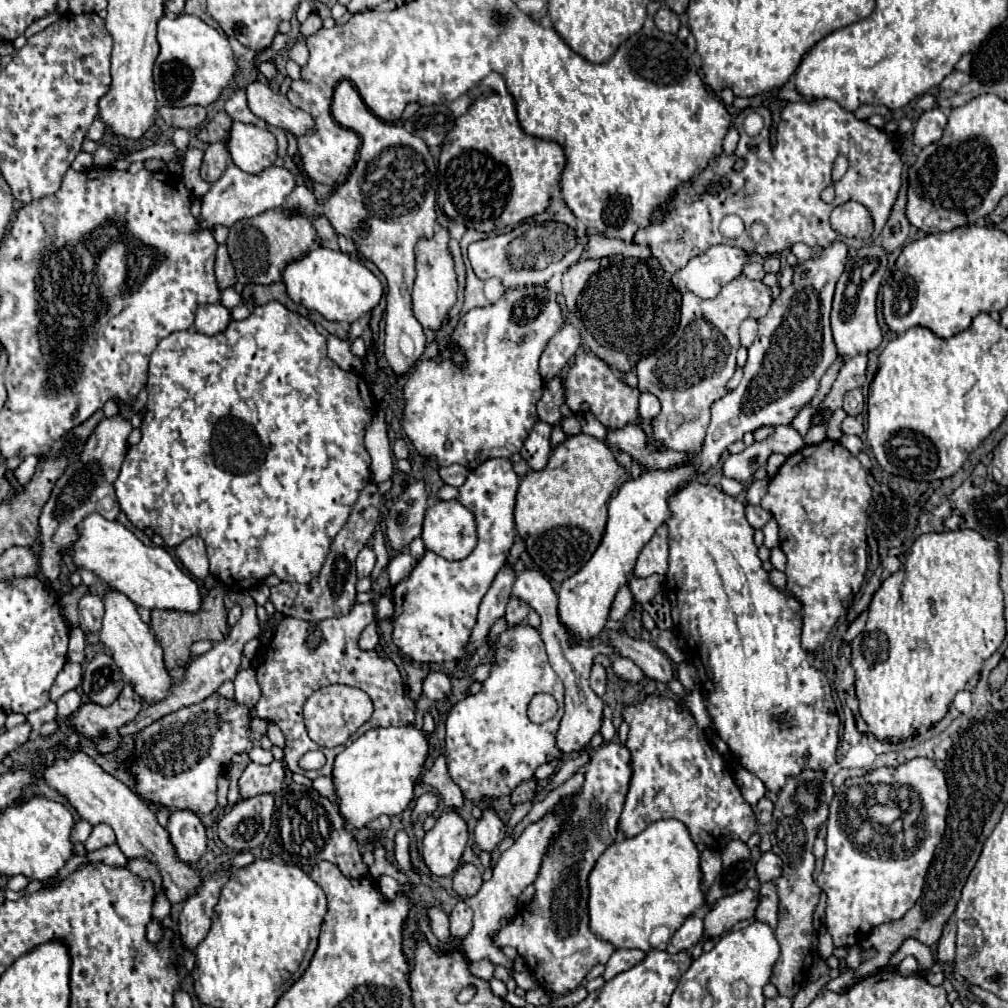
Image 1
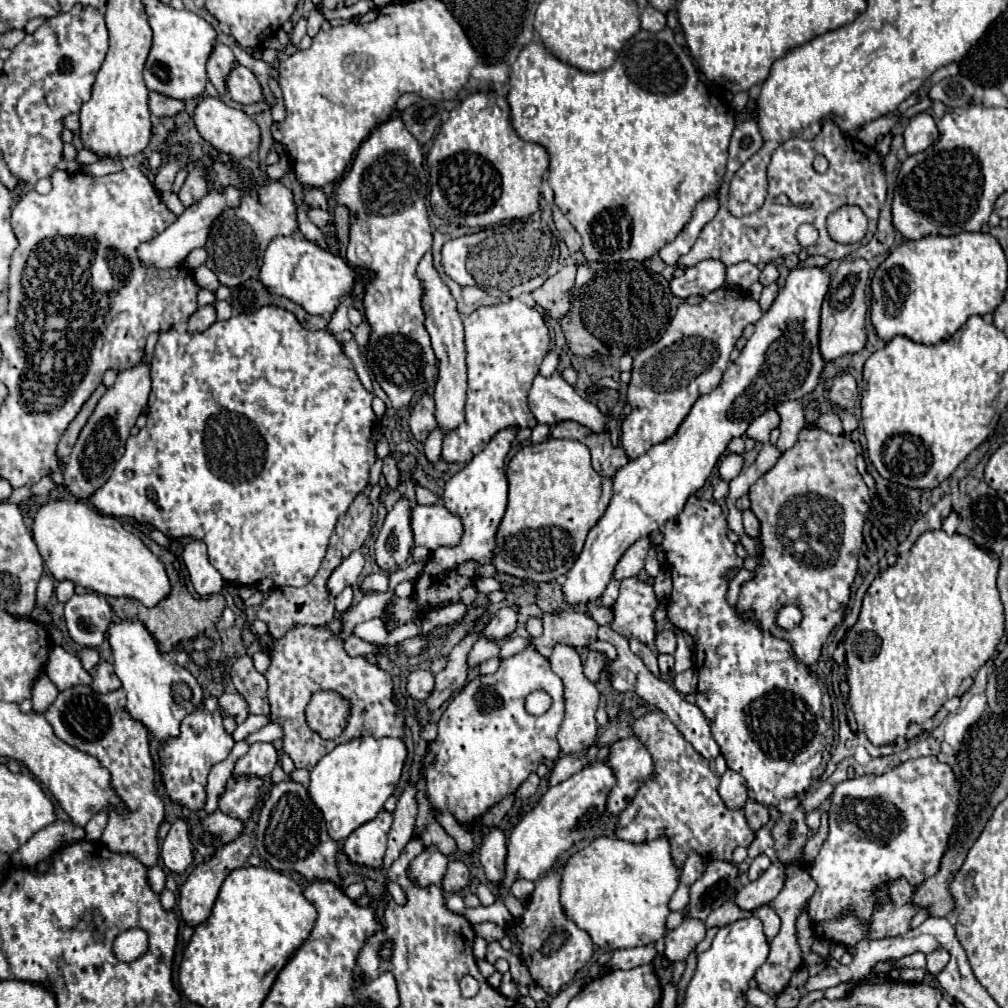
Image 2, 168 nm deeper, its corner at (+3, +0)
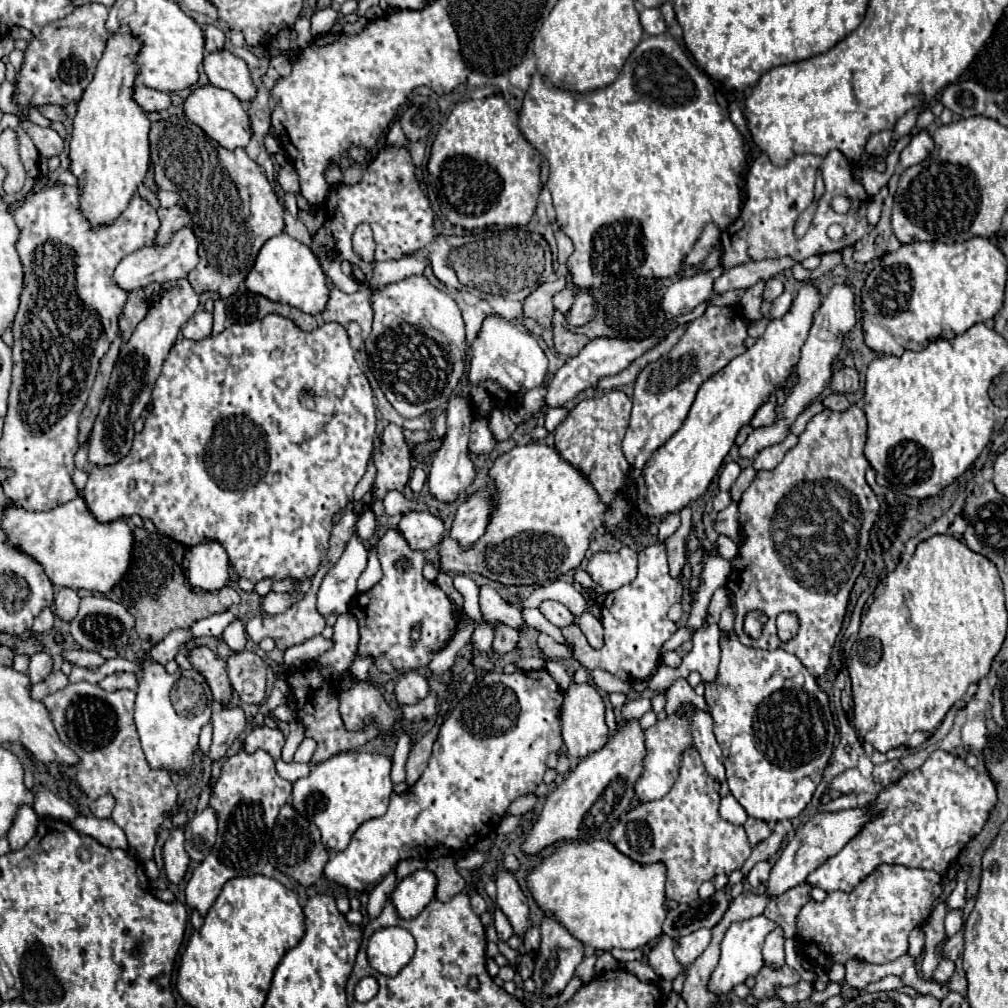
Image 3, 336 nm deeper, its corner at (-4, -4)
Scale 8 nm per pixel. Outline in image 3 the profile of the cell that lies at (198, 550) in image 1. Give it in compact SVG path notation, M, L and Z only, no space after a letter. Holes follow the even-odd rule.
M203 542L187 548L187 580L193 588L217 592L229 580L227 550L219 542Z

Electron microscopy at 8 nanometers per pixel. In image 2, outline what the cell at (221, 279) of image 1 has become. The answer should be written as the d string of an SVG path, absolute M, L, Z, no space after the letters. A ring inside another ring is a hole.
M206 264L200 266L200 268L196 268L196 272L194 272L194 280L196 280L202 288L212 290L212 292L216 292L216 290L220 288L220 282L218 282L216 274L214 274Z

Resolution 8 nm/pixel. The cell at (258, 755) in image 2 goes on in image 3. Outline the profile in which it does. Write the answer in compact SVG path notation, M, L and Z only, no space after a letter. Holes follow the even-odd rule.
M255 726L247 738L245 738L245 750L255 752L255 750L265 750L273 758L281 756L281 748L285 744L285 734L281 728L269 728L269 726Z

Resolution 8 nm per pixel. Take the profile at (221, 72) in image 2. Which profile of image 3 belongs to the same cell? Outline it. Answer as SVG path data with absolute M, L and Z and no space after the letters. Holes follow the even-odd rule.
M205 26L205 52L215 52L225 48L225 34L215 26Z

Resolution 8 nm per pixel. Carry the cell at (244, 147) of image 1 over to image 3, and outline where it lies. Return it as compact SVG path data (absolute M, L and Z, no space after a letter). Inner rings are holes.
M211 84L199 86L185 98L183 108L185 108L185 116L191 122L195 122L197 126L201 126L223 148L235 150L235 148L245 148L247 146L247 142L251 138L251 122L249 122L249 116L239 102L239 98L233 96L233 92L221 90L221 88L211 86Z

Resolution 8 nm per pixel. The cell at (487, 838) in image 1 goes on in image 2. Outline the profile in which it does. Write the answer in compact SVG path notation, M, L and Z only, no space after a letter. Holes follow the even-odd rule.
M492 828L484 834L480 850L480 864L492 884L498 884L504 876L504 860L506 860L506 836L500 828Z

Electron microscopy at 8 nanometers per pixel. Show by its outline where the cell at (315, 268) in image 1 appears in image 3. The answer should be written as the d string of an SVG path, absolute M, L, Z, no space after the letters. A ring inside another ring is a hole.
M277 234L275 238L269 238L257 258L255 266L249 270L245 278L245 288L249 288L255 294L261 294L273 302L289 304L297 310L303 310L305 314L319 314L327 304L327 276L323 274L313 250L299 240L291 238L289 234Z

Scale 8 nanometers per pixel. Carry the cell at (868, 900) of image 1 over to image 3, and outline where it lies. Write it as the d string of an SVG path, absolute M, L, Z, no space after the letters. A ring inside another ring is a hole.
M935 750L921 768L879 792L871 806L875 812L883 810L883 816L869 822L837 856L811 872L805 882L825 892L849 892L879 864L903 864L945 874L963 846L981 832L995 804L997 790L987 774L967 766L959 756Z

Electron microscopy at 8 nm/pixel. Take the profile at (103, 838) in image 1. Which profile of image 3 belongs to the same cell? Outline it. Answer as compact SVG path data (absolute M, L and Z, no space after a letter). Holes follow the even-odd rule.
M105 794L105 796L99 796L99 798L91 804L91 812L93 812L97 818L111 818L113 806L115 806L115 798L113 798L111 794Z

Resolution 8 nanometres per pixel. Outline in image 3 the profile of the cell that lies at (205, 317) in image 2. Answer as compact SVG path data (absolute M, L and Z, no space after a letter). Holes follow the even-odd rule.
M199 310L185 322L181 334L189 340L203 340L211 334L211 324L213 324L213 316L209 312Z

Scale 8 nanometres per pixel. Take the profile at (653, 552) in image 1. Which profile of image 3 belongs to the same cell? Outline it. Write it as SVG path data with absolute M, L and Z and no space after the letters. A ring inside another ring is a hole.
M629 546L615 552L597 552L589 558L585 570L605 592L613 592L637 576L637 552Z

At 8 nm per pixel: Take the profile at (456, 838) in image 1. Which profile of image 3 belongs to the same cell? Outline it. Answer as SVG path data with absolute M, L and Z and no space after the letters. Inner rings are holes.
M417 870L403 878L391 894L391 902L399 918L415 918L433 898L437 880L429 870Z

